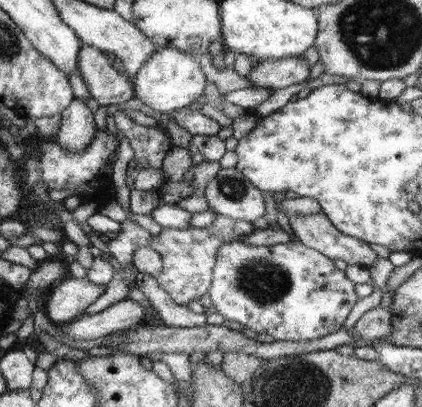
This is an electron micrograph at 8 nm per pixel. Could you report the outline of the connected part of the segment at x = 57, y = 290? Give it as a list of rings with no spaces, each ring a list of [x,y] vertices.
[[[68,274],[51,285],[51,295],[43,306],[53,324],[69,323],[83,317],[82,313],[106,290],[106,286]]]

